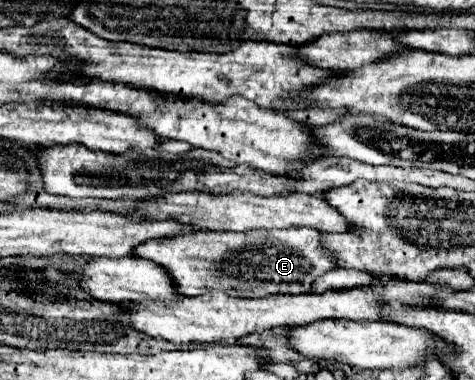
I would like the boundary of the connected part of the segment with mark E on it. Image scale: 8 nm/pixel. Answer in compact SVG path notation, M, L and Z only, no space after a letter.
M286 228L286 230L246 230L246 232L188 232L170 238L152 238L134 248L136 258L146 258L162 266L176 292L182 296L198 296L204 290L222 290L226 294L242 298L262 298L270 294L304 294L310 290L310 282L336 266L334 258L320 246L320 232L310 228Z

